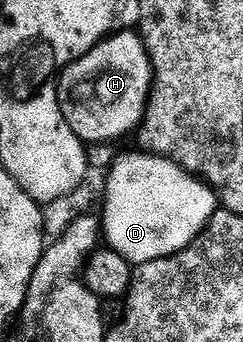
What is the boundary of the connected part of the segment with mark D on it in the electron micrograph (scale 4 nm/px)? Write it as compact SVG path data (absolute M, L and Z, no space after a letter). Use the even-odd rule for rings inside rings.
M121 153L108 170L103 198L103 237L130 265L174 257L202 236L217 213L219 198L210 185L181 165L156 153ZM109 240L109 241L108 241Z

